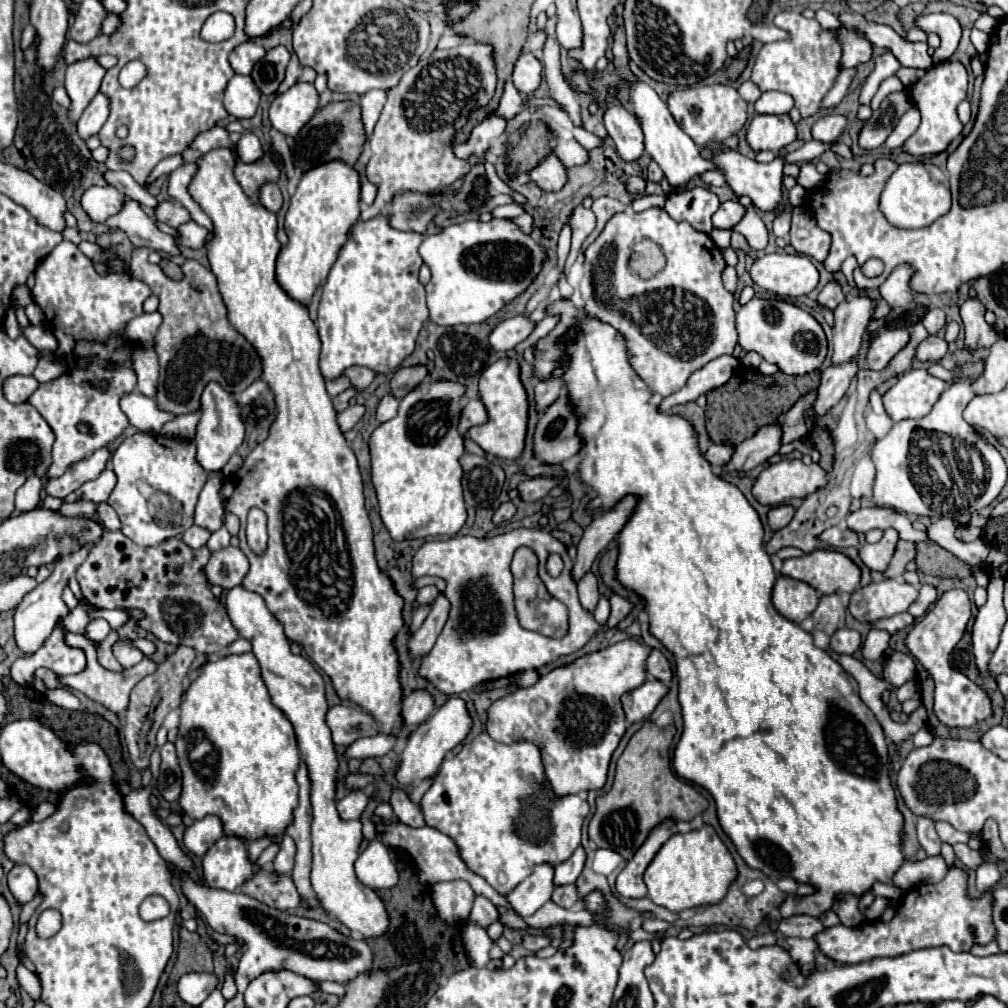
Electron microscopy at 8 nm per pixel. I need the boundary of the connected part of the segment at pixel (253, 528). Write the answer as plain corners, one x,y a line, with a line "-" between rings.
251,508
247,516
247,544
253,554
261,556
267,550
267,516
261,508

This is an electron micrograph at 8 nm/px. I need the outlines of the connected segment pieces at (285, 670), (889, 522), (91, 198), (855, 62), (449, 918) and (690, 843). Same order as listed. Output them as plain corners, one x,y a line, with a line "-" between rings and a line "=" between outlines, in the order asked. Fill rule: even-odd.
235,586
227,592
227,614
237,628
239,636
251,642
253,654
259,660
263,680
269,688
271,702
287,716
293,724
297,746
301,752
301,760
307,766
309,782
311,782
311,836
313,836
313,870
311,884
319,900
323,900
323,908
337,916
341,924
345,924
351,932
359,932
363,938
381,936
387,926
387,912
381,898
367,886
359,884
353,864
359,858
359,846
363,842
361,822
359,820
341,820
335,808
335,792
337,792
337,770
339,760
335,754
335,744
331,740
331,730
325,724
327,698
325,698
325,680
313,668
307,658
297,658
291,654
289,640
283,636
283,626
267,612
261,596
255,592
247,592
243,586
=
879,506
861,508
857,512
851,512
847,516
847,528
857,534
865,534
873,528
881,528
881,530
895,528
899,532
901,540
909,540
909,542
925,542
927,540
925,532
913,530
911,520
905,514
899,514
891,508
879,508
=
91,186
81,200
81,206
91,216
93,222
105,222
109,216
119,214
123,204
127,202
127,196
119,192
113,186
=
843,28
839,30
839,38
843,44
843,58
841,58
843,68
853,68
871,60
873,48
871,44
867,44
867,40
855,36
855,32
843,32
=
465,880
437,882
433,886
433,904
443,922
457,924
466,920
475,900
475,892
=
703,826
701,830
687,834
673,834
647,866
643,880
647,898
671,912
681,912
687,908
719,904
727,894
727,884
735,880
735,862
715,830

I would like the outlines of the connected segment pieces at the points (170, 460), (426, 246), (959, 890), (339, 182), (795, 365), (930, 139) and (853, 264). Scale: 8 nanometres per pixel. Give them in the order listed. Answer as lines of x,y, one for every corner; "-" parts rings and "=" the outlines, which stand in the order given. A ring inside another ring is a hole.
137,432
129,438
125,438
117,450
113,452
113,472
117,476
117,484
109,496
109,504
115,508
121,520
121,532
131,538
137,544
143,546
155,546
163,540
181,534
193,524
193,510
195,500
199,496
199,488
203,488
205,478
199,464
195,464
195,444
191,440
181,438
165,438
159,434
145,434
-
137,480
145,480
151,488
171,494
175,500
179,500
185,506
185,526
177,528
161,528
155,524
153,516
147,510
147,500
137,488
=
465,220
451,224
443,228
439,234
427,236
419,246
419,256
431,270
431,282
425,286
427,308
429,318
439,326
485,322
535,280
545,260
545,252
541,250
541,246
535,244
531,236
519,232
519,228
509,220
=
951,868
947,876
933,884
917,884
905,896
891,922
875,920
863,922
855,928
843,924
825,928
815,936
821,952
831,958
835,964
859,964
873,960
877,956
901,956
911,950
931,948
931,946
949,946
953,952
967,952
973,942
987,944
995,936
995,926
991,924
991,890
985,892
979,900
967,896
967,874
963,868
-
971,926
977,928
977,934
971,934
=
333,160
331,164
321,164
319,168
305,172
295,188
295,194
291,196
285,216
285,232
289,242
277,256
275,280
289,298
301,302
303,306
309,306
315,290
327,278
331,260
335,260
335,252
339,252
339,244
343,244
347,228
351,228
361,214
359,190
361,184
357,170
=
749,300
737,312
737,332
743,350
759,352
785,374
807,374
817,370
827,356
827,340
819,322
809,312
785,300
=
945,60
945,62
939,62
935,68
929,68
925,76
921,76
917,82
907,86
911,104
921,112
921,126
903,144
903,152
911,156
941,154
963,132
963,124
957,118
957,106
961,100
967,98
967,82
969,82
967,78
969,78
967,68
961,62
=
850,256
849,258
847,258
841,266
842,273
846,277
847,284
849,284
851,288
855,288
855,282
853,280
853,271
857,267
858,267
858,263
854,256

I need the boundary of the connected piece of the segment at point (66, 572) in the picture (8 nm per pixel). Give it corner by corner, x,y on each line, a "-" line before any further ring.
81,546
81,550
57,558
55,568
51,570
51,576
45,582
37,584
37,588
33,588
29,594
25,594
21,604
15,608
15,640
17,640
17,646
25,654
37,652
43,646
43,642
49,638
49,634
51,634
55,622
59,620
59,616
69,614
69,608
61,600
61,594
63,594
63,588
69,584
69,580
75,576
77,568
85,562
87,554
89,554
89,548

